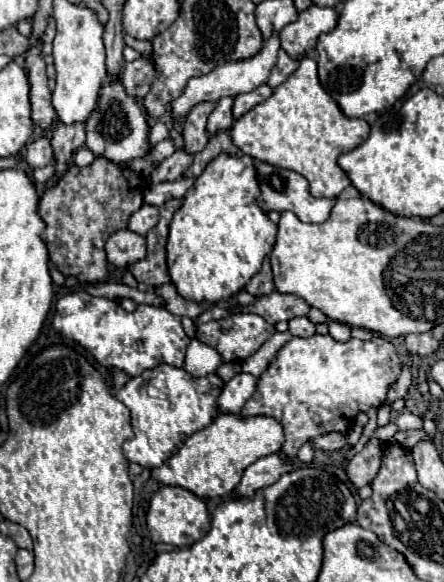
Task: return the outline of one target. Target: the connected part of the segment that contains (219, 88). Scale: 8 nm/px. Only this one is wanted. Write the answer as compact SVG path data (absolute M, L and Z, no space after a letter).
M272 35L268 41L264 41L264 45L262 45L262 49L260 49L260 53L258 53L256 57L246 59L246 61L230 61L230 63L226 63L226 65L222 65L222 67L216 67L216 69L210 71L208 75L192 77L192 79L186 83L182 95L170 103L170 107L172 107L172 113L170 113L170 115L172 115L172 121L174 121L174 123L176 123L176 121L184 123L188 111L190 111L194 105L198 105L198 103L204 103L204 101L216 103L220 97L226 97L226 95L236 97L236 95L240 95L240 93L248 93L248 91L256 89L258 85L266 83L266 81L268 81L268 75L270 75L270 71L272 71L272 67L274 67L274 63L276 63L276 53L278 53L278 49L280 49L278 35Z

